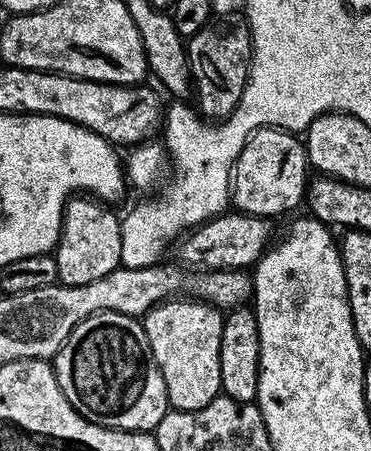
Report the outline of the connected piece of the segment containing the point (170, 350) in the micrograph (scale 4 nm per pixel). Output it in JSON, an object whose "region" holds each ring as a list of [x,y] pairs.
{"region":[[[178,297],[150,309],[143,322],[153,360],[163,373],[172,410],[203,409],[203,405],[221,395],[219,345],[223,341],[225,321],[218,308],[192,297]]]}

